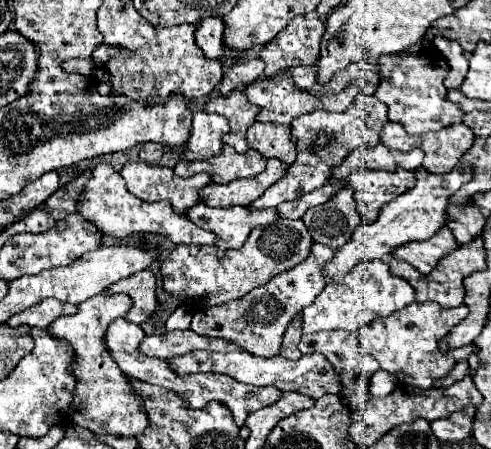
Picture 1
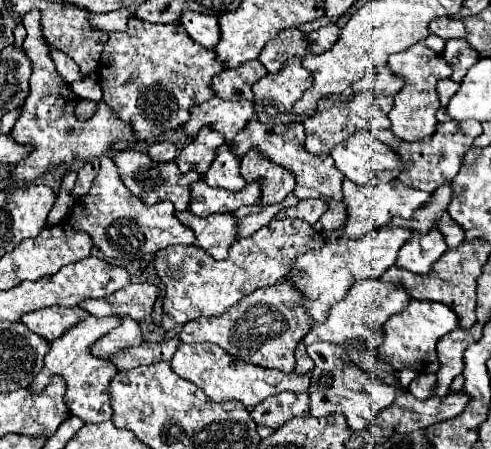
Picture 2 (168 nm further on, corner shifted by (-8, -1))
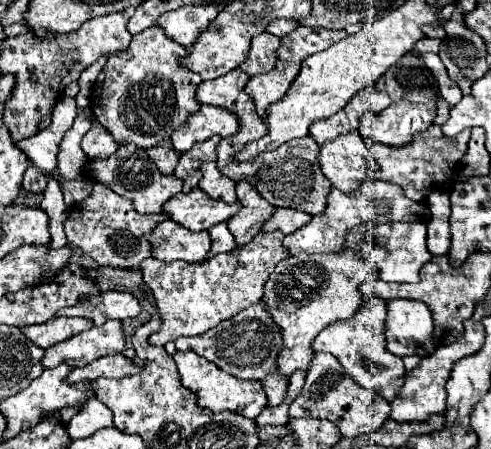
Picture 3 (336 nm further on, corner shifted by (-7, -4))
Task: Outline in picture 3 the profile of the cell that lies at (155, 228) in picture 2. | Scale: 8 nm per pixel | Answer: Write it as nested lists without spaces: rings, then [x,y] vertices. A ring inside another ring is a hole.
[[[95,184],[91,196],[69,210],[69,216],[65,220],[65,234],[71,248],[83,250],[99,266],[139,268],[139,264],[151,256],[147,242],[143,242],[143,234],[147,234],[147,230],[153,230],[159,222],[163,222],[163,214],[141,216],[133,210],[131,200],[119,198],[119,194],[103,184]]]

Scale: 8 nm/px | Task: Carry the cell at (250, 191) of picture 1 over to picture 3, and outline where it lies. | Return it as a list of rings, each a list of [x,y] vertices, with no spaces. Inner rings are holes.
[[[193,188],[189,194],[179,192],[163,204],[163,214],[187,230],[209,230],[211,226],[229,220],[237,212],[239,202],[223,206],[223,202],[207,198],[207,194],[203,194],[199,188]]]

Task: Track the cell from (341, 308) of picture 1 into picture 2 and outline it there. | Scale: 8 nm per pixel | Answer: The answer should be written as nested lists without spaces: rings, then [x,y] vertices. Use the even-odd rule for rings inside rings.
[[[382,279],[354,281],[354,285],[346,293],[346,297],[328,311],[328,315],[326,315],[328,319],[324,319],[322,323],[316,323],[308,331],[308,335],[304,337],[304,345],[310,345],[314,341],[348,343],[352,339],[362,339],[364,341],[364,349],[360,353],[356,353],[356,351],[350,353],[350,355],[356,355],[354,361],[360,367],[364,367],[370,375],[380,375],[380,379],[384,379],[384,383],[394,385],[394,371],[392,371],[392,367],[384,367],[384,363],[376,363],[376,347],[378,347],[378,343],[382,339],[382,325],[392,315],[398,315],[400,311],[404,311],[410,301],[412,301],[412,297],[408,295],[408,291],[402,285],[384,283]]]

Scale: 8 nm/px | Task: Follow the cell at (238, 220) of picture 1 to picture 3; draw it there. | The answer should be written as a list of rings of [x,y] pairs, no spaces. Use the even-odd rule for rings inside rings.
[[[163,220],[145,238],[151,244],[151,256],[163,262],[203,262],[211,248],[211,238],[205,230],[183,230],[183,226],[175,226],[171,220]]]

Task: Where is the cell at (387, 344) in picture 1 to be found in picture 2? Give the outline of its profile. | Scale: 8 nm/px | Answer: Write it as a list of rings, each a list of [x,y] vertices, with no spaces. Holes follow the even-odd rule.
[[[412,299],[406,311],[390,317],[384,323],[384,339],[378,347],[378,357],[382,363],[390,365],[396,371],[410,367],[416,373],[436,373],[440,367],[436,355],[436,343],[454,329],[460,329],[460,319],[456,313],[452,313],[448,305]]]

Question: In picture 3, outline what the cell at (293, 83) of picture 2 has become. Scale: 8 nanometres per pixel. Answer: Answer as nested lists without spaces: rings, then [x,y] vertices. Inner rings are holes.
[[[299,26],[295,28],[293,32],[289,32],[287,36],[281,38],[281,46],[277,48],[277,64],[275,64],[275,70],[271,72],[265,72],[265,74],[257,74],[257,76],[251,76],[247,86],[245,86],[245,92],[253,98],[255,102],[255,108],[257,108],[257,114],[261,118],[265,118],[265,108],[271,104],[271,102],[277,102],[277,98],[281,98],[285,94],[285,90],[291,86],[291,82],[295,80],[299,68],[301,68],[301,62],[315,54],[315,52],[323,52],[325,48],[329,48],[331,44],[343,40],[347,36],[345,30],[323,30],[323,28],[305,28],[305,26]]]

